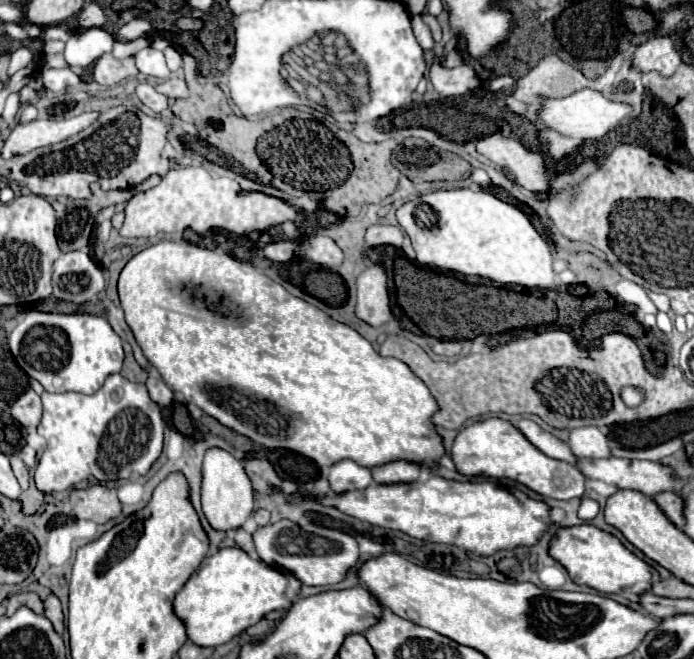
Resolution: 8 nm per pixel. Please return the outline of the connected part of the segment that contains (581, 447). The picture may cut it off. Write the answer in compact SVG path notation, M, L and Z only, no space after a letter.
M595 426L575 428L569 436L569 446L579 458L607 458L609 454L609 438Z

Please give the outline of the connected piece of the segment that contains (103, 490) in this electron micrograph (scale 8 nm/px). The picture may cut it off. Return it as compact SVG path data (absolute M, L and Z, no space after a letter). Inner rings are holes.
M101 484L83 488L83 490L79 488L71 490L69 502L77 518L91 520L97 524L105 524L121 514L121 502L117 498L117 490Z

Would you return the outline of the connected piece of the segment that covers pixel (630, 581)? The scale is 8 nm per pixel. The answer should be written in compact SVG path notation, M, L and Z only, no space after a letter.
M587 522L579 524L579 526L557 530L557 534L551 540L549 552L557 562L561 562L565 566L565 570L569 572L569 576L575 584L585 584L585 586L605 592L605 594L641 596L651 590L655 580L659 580L659 572L651 564L637 558L613 534L603 532Z

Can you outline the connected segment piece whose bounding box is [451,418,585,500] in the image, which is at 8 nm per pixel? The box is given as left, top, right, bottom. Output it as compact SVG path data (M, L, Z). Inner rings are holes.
M501 418L477 420L463 428L455 438L451 460L465 476L487 474L487 478L511 478L543 496L557 500L571 500L583 496L585 492L585 476L573 464L545 456L521 434L521 430L517 430L517 426Z

